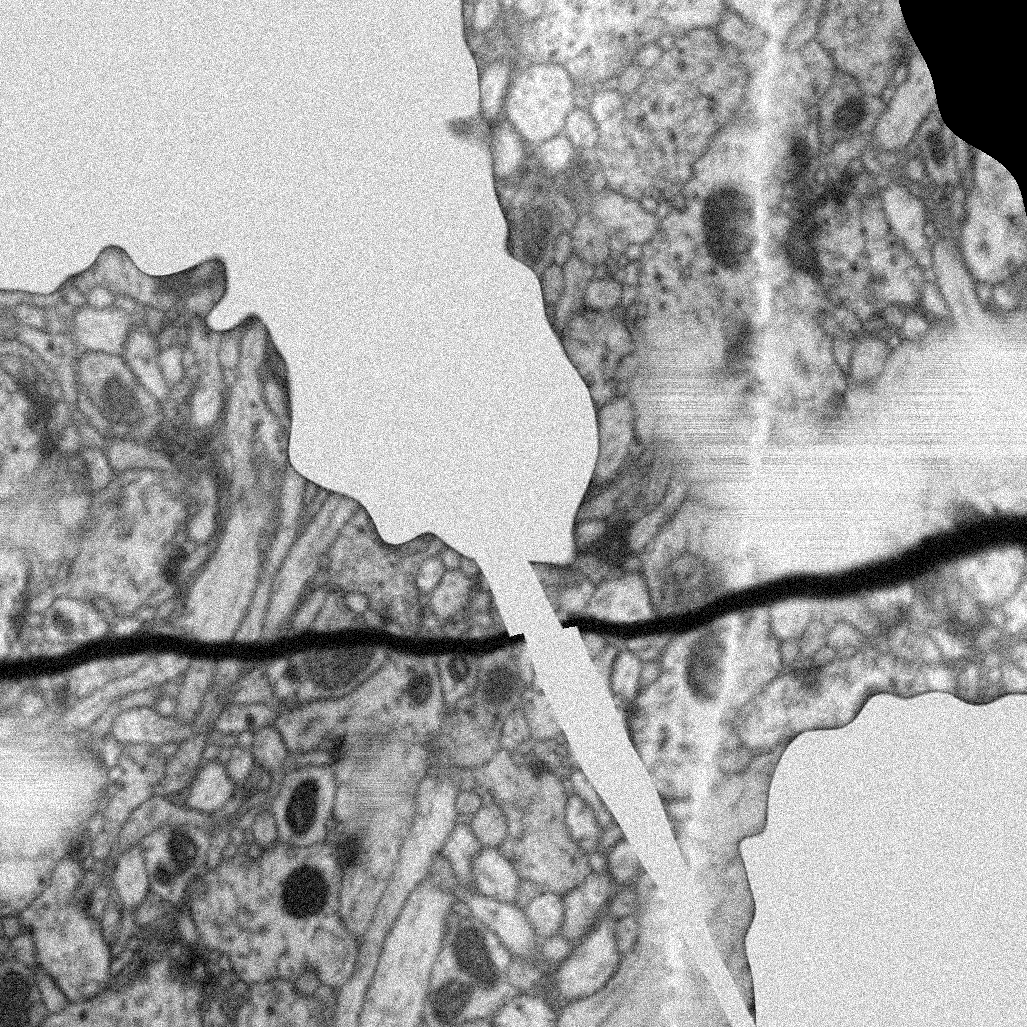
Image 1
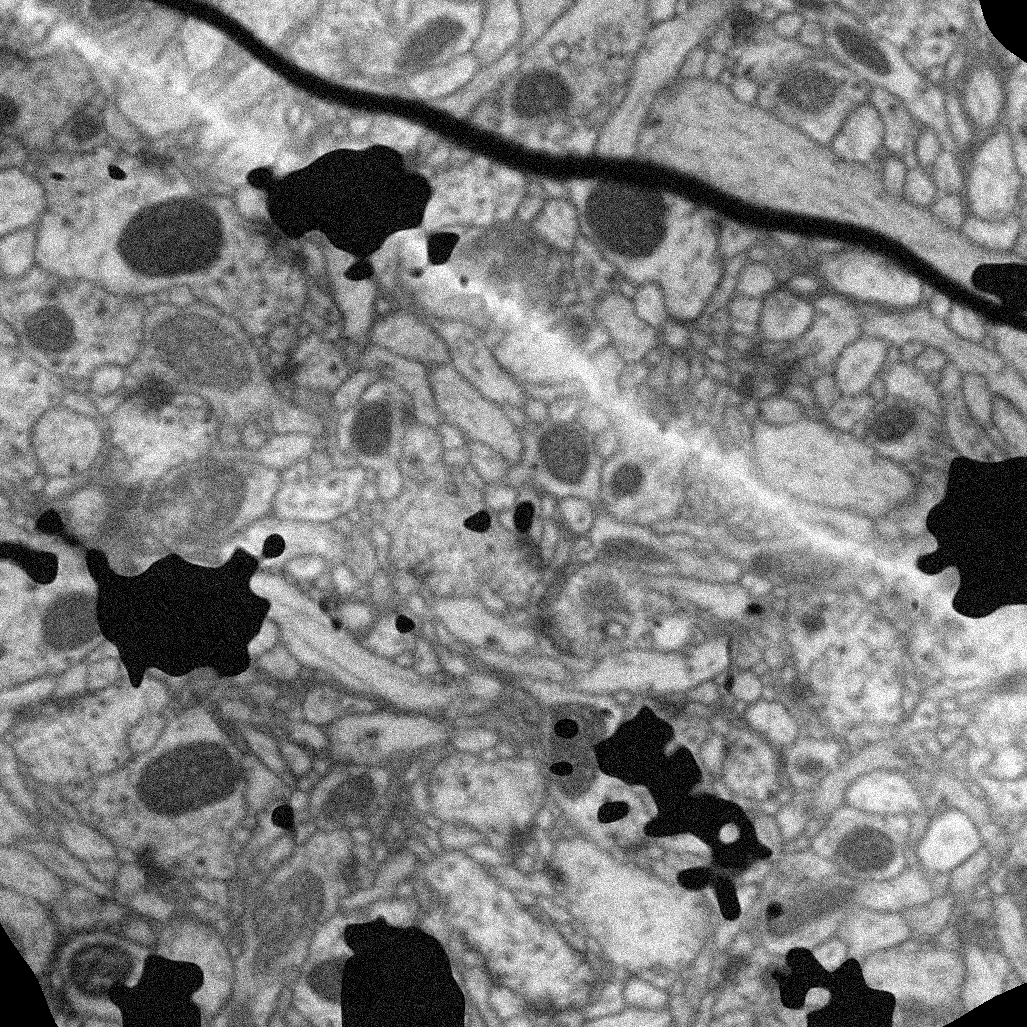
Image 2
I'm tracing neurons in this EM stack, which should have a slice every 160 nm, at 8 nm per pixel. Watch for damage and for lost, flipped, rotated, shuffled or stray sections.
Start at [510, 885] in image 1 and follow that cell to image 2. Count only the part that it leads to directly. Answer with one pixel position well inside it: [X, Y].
[861, 361]

